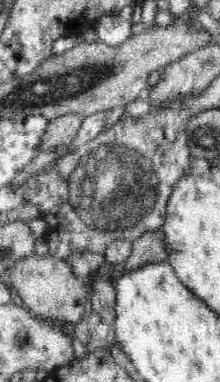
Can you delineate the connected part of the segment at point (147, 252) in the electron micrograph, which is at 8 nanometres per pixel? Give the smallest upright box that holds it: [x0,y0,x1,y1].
[124,227,168,273]

